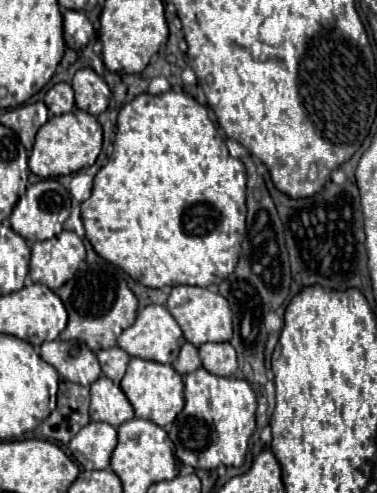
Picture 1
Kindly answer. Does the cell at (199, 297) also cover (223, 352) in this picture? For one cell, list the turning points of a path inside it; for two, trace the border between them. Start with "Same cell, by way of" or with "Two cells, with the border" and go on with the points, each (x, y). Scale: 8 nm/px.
Two cells, with the border (198, 348), (200, 347), (200, 345), (209, 342), (230, 342)

